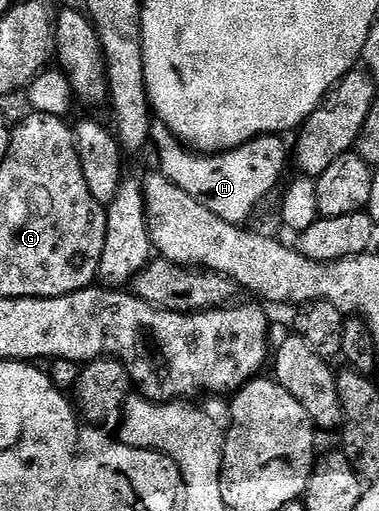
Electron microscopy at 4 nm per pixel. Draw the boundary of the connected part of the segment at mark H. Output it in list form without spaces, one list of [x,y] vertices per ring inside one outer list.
[[[154,123],[152,147],[157,147],[157,164],[160,175],[165,176],[179,190],[191,194],[195,202],[203,202],[211,214],[238,226],[253,216],[253,211],[272,194],[285,172],[285,159],[291,152],[285,149],[280,135],[257,136],[243,146],[220,154],[194,154],[173,135],[167,125]]]

